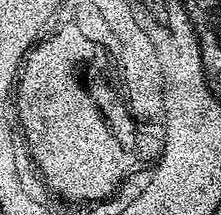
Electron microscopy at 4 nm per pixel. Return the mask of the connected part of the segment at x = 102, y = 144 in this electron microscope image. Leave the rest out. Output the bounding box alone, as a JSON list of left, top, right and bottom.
[18,29,127,198]

